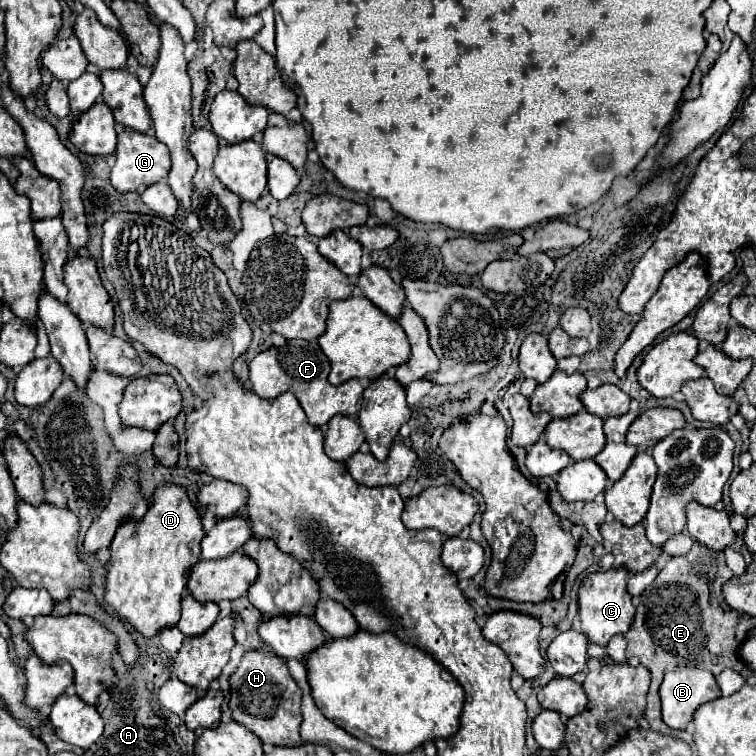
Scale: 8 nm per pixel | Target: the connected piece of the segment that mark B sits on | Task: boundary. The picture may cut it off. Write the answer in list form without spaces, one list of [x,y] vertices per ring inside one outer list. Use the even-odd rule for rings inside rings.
[[[676,667],[664,673],[660,685],[662,721],[672,729],[686,729],[692,721],[692,713],[708,701],[720,697],[716,679],[706,669]]]

